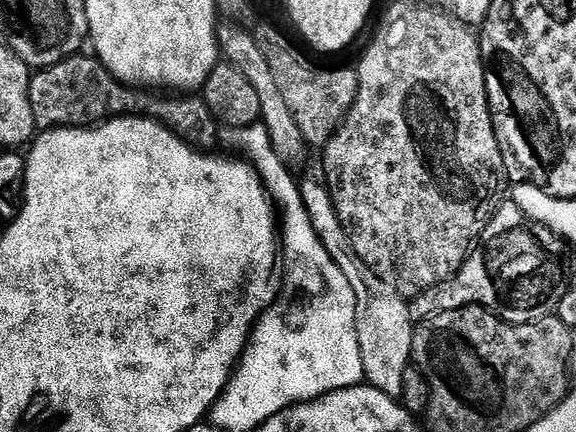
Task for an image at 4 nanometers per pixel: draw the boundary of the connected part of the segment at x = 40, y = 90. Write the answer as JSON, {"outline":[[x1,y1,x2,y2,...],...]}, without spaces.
{"outline":[[73,54,70,58,31,73,28,100,32,104,34,124,39,131,60,126,88,126,99,120,139,114,161,122,195,148,213,147,210,145,218,138,220,123,208,108,201,93,169,88,139,89,137,85,114,77,97,57,87,54]]}

